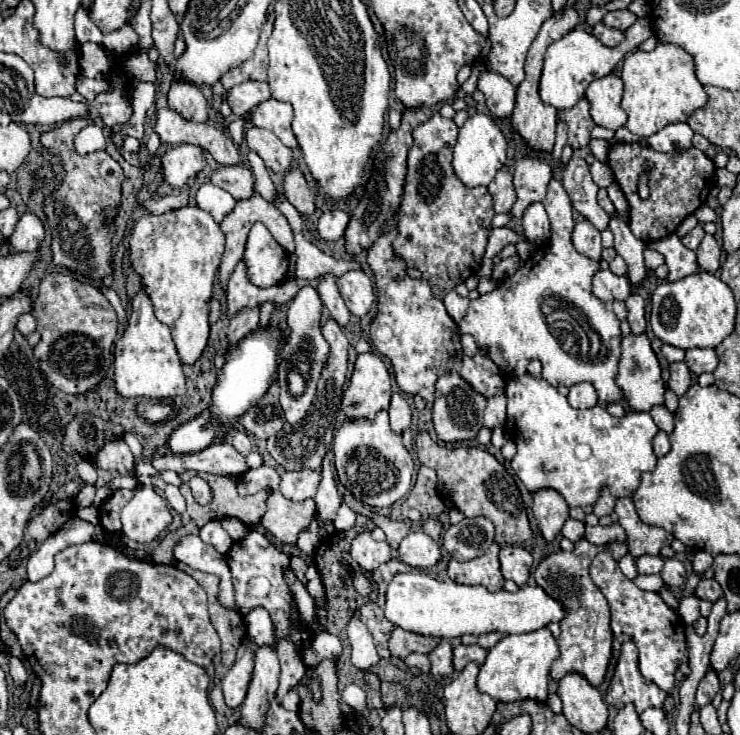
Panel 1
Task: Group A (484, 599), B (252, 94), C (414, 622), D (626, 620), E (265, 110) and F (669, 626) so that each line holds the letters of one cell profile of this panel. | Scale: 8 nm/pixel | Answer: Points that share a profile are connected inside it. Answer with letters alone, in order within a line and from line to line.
A C
B
D F
E

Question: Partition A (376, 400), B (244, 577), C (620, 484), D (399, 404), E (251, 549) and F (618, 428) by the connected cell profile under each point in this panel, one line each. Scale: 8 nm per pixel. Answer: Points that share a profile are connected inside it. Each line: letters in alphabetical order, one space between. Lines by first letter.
A
B E
C F
D

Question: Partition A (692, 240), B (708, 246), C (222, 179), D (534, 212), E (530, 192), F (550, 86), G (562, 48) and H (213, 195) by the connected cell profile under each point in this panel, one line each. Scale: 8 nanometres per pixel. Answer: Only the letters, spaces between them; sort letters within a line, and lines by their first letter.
A
B
C
D
E
F G
H

